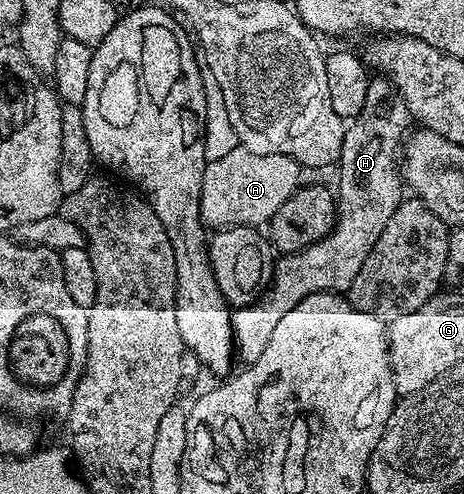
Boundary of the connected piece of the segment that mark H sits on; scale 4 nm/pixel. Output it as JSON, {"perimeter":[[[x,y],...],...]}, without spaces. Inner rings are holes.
{"perimeter":[[[384,77],[370,78],[367,85],[367,101],[363,101],[363,109],[354,117],[353,120],[346,126],[345,136],[343,137],[343,145],[341,146],[341,158],[339,160],[339,168],[341,172],[337,175],[337,187],[335,186],[335,206],[337,209],[337,223],[329,232],[324,235],[319,242],[307,245],[302,251],[290,251],[282,254],[280,258],[276,260],[273,268],[272,276],[265,288],[257,297],[257,302],[250,303],[247,307],[238,307],[232,312],[233,316],[233,342],[235,344],[236,354],[239,356],[242,364],[248,365],[254,363],[259,357],[259,353],[263,353],[263,349],[267,349],[267,341],[271,341],[271,333],[275,333],[275,325],[279,325],[286,313],[291,313],[291,309],[295,309],[295,305],[299,305],[299,301],[303,301],[307,297],[312,295],[320,295],[322,293],[345,293],[348,292],[351,281],[355,281],[355,273],[359,273],[360,267],[363,265],[363,261],[367,261],[367,253],[371,253],[371,249],[375,245],[375,241],[379,241],[379,233],[383,233],[383,229],[387,225],[387,221],[391,217],[391,213],[395,213],[395,209],[401,204],[403,198],[403,176],[399,170],[399,160],[403,155],[403,144],[410,134],[411,116],[407,105],[403,101],[403,97],[395,89],[395,85],[389,79]]]}

